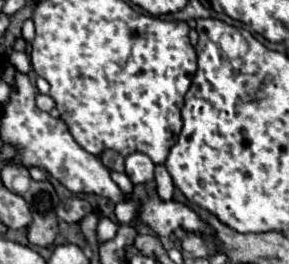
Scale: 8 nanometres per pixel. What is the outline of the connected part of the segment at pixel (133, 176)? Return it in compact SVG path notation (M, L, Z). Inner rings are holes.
M142 152L126 156L124 166L126 166L126 176L130 178L132 184L144 184L154 180L154 162Z

